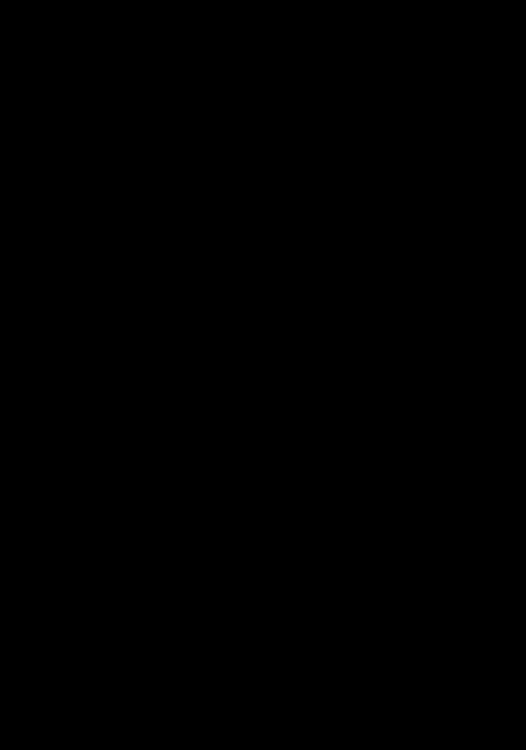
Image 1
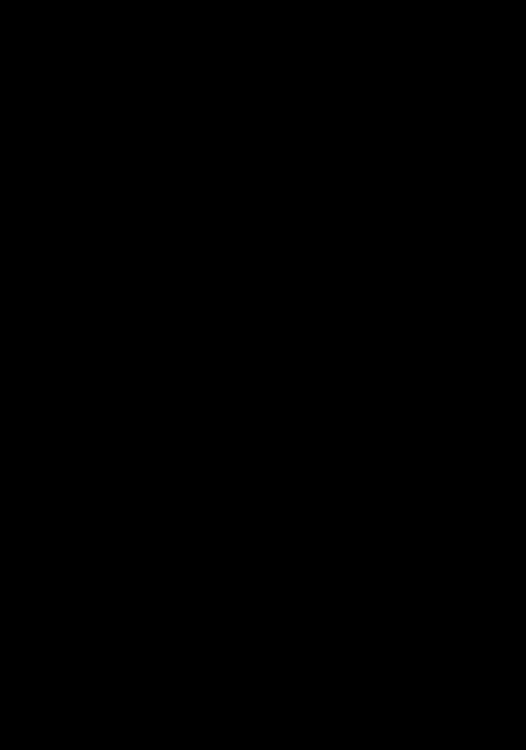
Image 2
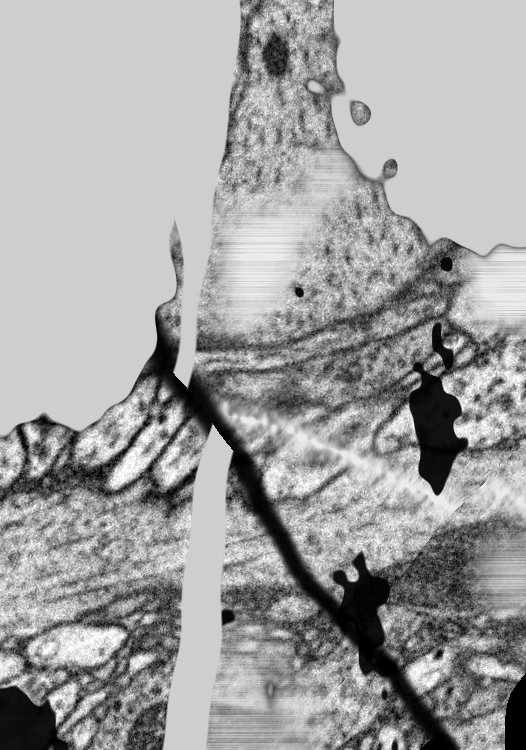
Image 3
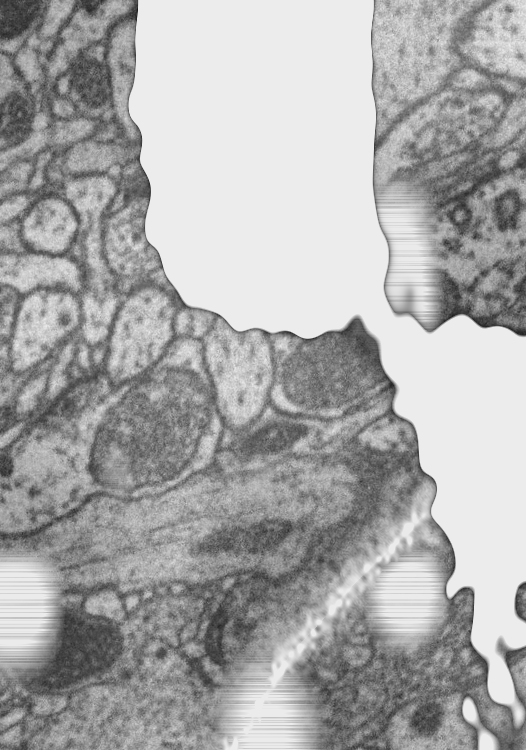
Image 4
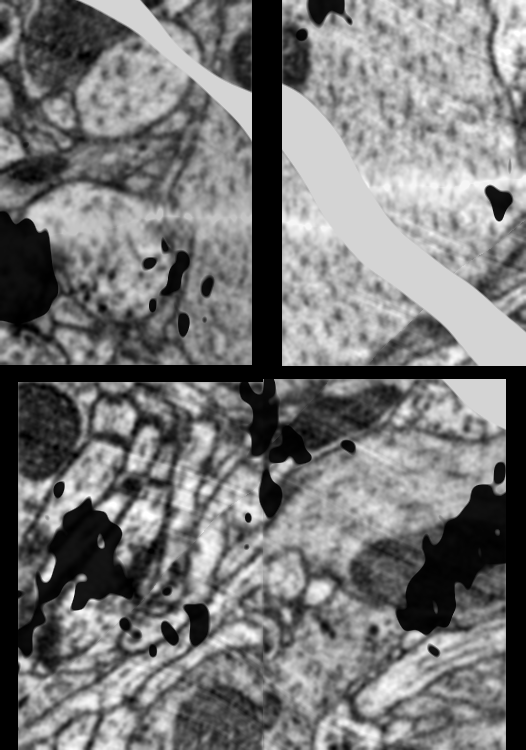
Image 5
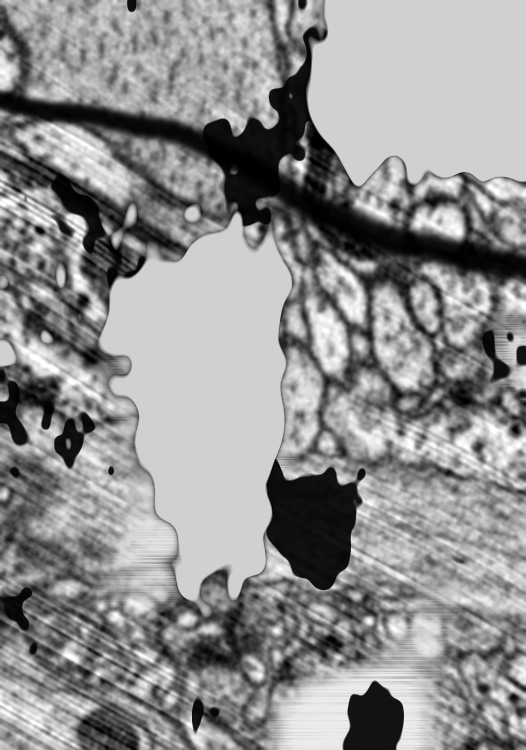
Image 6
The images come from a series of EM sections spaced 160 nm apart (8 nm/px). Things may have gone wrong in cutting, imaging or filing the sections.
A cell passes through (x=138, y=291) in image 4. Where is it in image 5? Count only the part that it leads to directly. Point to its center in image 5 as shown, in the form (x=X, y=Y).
(x=96, y=470)

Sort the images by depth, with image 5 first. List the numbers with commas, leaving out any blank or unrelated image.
5, 3, 6, 4

